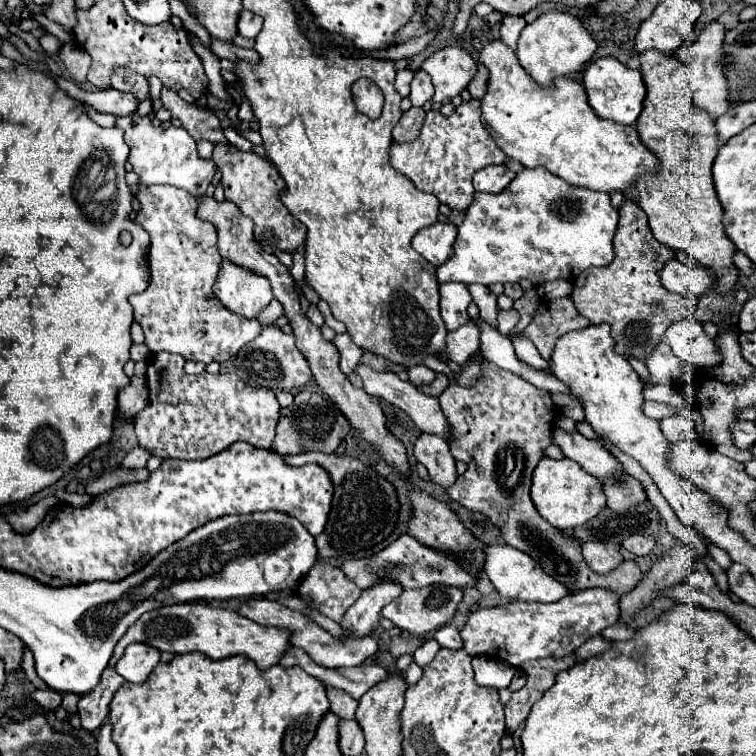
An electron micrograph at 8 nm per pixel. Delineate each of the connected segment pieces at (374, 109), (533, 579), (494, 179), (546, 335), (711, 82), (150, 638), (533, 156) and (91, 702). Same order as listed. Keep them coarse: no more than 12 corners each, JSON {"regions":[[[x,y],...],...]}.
{"regions":[[[371,79],[353,85],[353,99],[361,113],[377,119],[383,93]],[[509,545],[485,549],[483,573],[505,599],[559,601],[569,591]],[[491,165],[473,175],[479,193],[501,193],[515,173],[505,165]],[[569,297],[539,301],[523,337],[549,361],[561,335],[589,321]],[[711,21],[693,47],[674,53],[689,67],[695,103],[717,119],[729,109],[721,65],[725,29]],[[203,603],[141,615],[119,639],[131,643],[247,655],[261,669],[291,647],[287,631]],[[501,39],[483,123],[523,167],[627,189],[657,159],[635,127],[593,115],[583,85],[543,87]],[[113,667],[77,703],[83,729],[105,723],[123,677]]]}

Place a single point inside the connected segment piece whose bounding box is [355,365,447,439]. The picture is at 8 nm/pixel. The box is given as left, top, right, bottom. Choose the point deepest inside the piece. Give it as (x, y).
(424, 410)

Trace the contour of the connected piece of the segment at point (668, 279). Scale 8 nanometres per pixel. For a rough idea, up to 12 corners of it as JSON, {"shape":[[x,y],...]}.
{"shape":[[667,261],[659,277],[669,293],[699,299],[713,279],[703,267]]}

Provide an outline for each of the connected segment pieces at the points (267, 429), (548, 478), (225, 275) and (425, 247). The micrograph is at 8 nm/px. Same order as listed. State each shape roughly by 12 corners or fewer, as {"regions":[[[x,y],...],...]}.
{"regions":[[[147,367],[133,417],[161,459],[209,459],[235,441],[271,449],[281,411],[235,373]],[[543,457],[531,499],[569,531],[605,509],[593,475]],[[221,265],[213,291],[247,319],[273,301],[267,279]],[[435,223],[413,237],[413,249],[439,267],[451,257],[457,229]]]}

